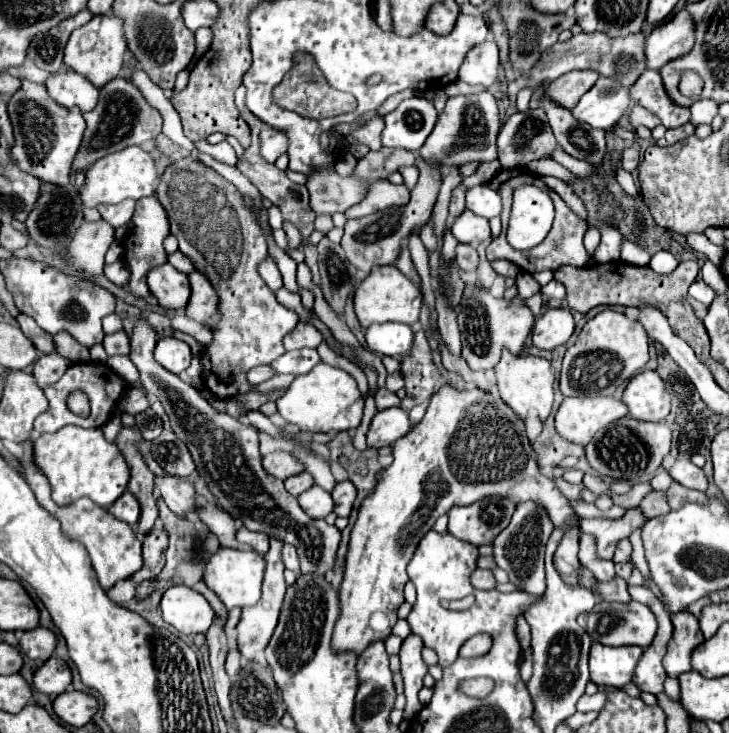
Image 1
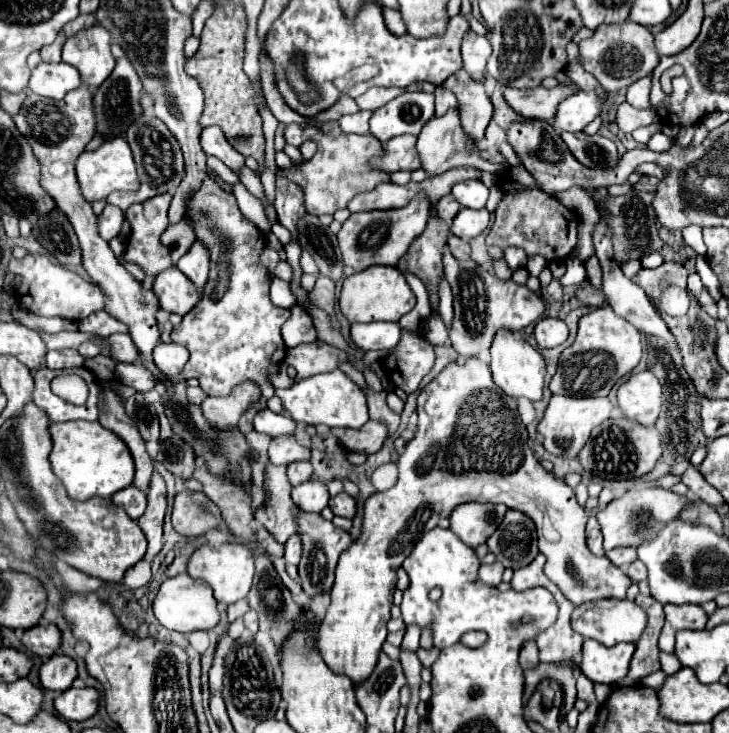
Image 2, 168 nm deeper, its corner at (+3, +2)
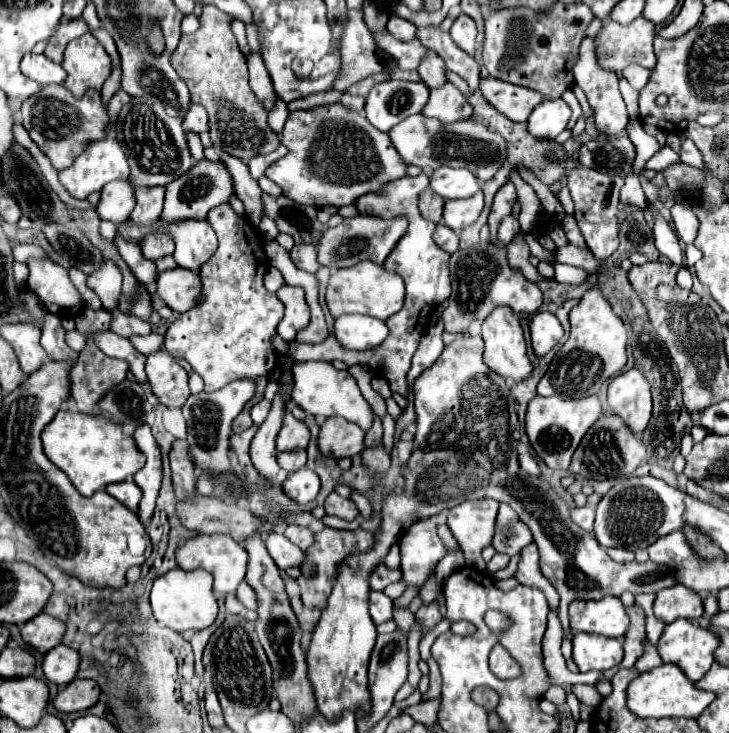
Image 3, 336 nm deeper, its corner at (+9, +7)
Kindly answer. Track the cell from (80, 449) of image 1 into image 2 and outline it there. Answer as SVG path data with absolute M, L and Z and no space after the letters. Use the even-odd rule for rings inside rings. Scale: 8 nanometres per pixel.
M59 422L49 426L49 434L53 440L49 456L53 474L61 478L71 500L87 500L95 494L111 498L117 490L123 490L133 482L135 466L129 448L117 434L103 428L99 422Z

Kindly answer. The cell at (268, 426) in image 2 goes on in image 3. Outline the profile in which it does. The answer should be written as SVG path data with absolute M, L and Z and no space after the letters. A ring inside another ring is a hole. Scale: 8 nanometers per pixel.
M261 399L259 403L255 403L251 407L251 419L255 425L261 425L265 421L265 417L269 415L269 409L271 409L271 403L267 399Z

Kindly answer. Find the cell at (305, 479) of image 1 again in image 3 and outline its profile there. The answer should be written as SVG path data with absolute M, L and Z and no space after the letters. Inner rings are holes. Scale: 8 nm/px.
M293 449L293 451L285 451L285 453L277 453L277 463L283 471L297 471L301 467L305 467L307 455L305 449Z

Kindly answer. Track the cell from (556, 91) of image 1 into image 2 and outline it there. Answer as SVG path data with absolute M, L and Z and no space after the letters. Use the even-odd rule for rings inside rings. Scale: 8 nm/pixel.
M557 84L551 90L545 90L541 86L531 90L505 88L505 100L523 118L549 120L555 116L559 102L569 98L573 92L577 92L577 88L571 84Z

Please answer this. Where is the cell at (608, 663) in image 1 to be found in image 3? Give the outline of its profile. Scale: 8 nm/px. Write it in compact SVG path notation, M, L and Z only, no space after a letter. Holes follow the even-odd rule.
M575 633L573 637L573 661L579 671L603 671L617 667L623 659L621 639L609 639L593 633Z

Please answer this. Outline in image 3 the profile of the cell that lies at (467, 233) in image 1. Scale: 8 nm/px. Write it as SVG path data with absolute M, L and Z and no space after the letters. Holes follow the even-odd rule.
M477 191L473 197L467 199L453 199L443 205L443 223L459 233L463 227L477 221L483 209L483 193Z

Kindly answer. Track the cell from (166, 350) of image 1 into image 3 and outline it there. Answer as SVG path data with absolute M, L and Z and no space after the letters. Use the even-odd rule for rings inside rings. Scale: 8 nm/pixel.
M157 351L147 357L147 383L161 405L183 407L191 395L187 379L187 371L167 351Z

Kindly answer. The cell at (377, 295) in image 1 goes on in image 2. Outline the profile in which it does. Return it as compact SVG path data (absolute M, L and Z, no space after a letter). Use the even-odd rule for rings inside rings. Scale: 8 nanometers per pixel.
M371 266L343 280L339 306L349 322L375 322L375 320L399 322L401 316L413 310L415 294L405 282L405 276L395 266Z

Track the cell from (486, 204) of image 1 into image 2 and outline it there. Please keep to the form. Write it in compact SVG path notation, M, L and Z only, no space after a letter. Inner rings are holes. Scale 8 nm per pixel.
M469 180L469 182L461 182L455 184L451 194L457 198L457 202L461 202L461 206L465 208L485 208L485 202L489 198L489 190L481 180Z

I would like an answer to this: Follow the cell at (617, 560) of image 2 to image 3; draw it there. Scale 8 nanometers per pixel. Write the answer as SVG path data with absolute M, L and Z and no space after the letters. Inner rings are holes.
M607 549L607 553L617 563L631 563L635 559L635 553L627 551L627 549Z

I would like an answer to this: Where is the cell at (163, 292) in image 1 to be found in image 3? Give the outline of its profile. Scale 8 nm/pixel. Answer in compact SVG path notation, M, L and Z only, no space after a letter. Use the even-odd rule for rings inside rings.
M181 267L159 273L157 277L157 295L177 313L193 309L203 293L199 273L185 271Z

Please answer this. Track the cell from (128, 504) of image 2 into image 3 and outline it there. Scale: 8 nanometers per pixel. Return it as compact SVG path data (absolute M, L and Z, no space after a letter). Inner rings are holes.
M127 479L127 481L121 481L121 483L111 483L107 487L107 493L113 495L117 501L121 501L127 509L137 511L139 499L141 499L141 489L137 487L137 483L133 479Z

